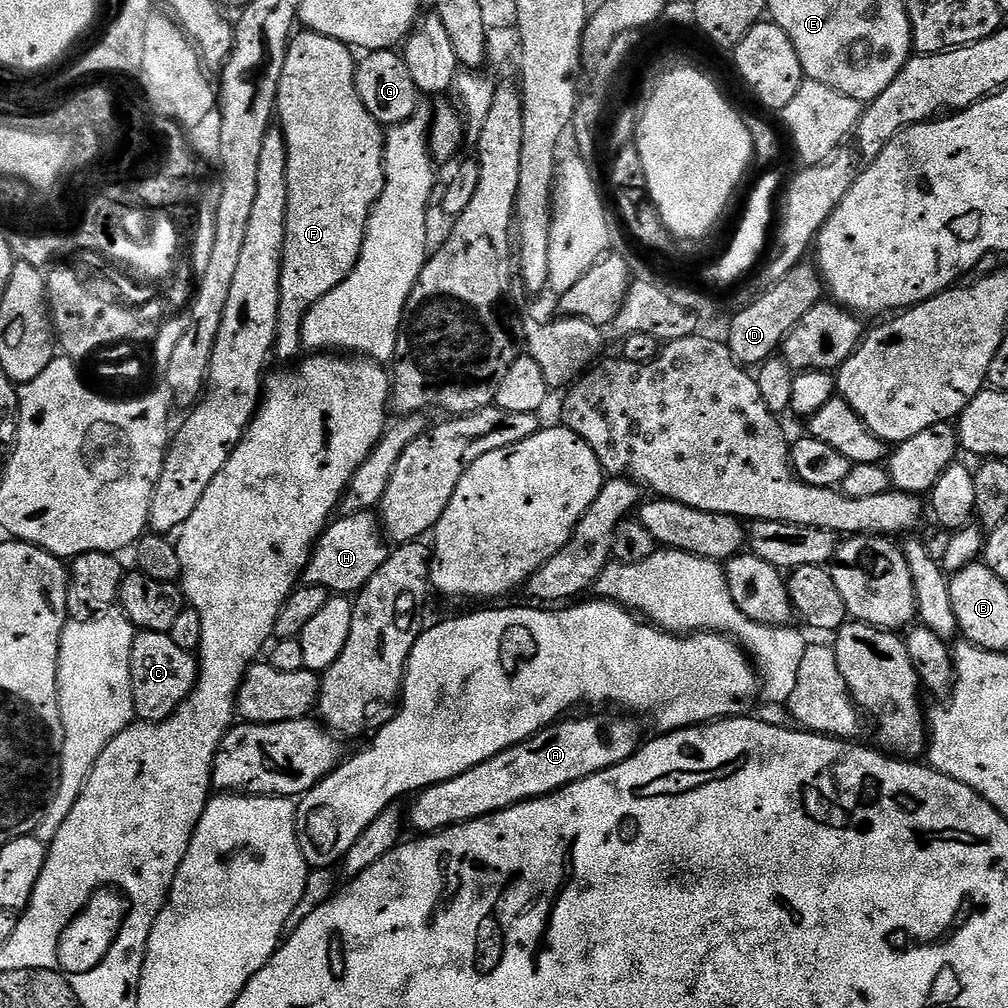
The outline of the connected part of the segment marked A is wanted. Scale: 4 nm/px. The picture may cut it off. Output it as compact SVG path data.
M616 715L620 716L584 716L581 720L561 719L548 728L542 729L541 732L535 732L530 739L514 744L502 754L466 770L466 774L458 774L458 778L450 778L446 782L423 789L413 799L417 800L413 802L412 809L409 812L407 809L407 823L409 820L420 834L440 832L443 828L453 828L456 824L465 824L471 820L501 812L504 808L521 804L524 800L535 800L537 796L549 796L550 793L565 788L568 784L578 782L590 774L598 774L630 758L642 743L640 728L632 721L635 719L631 715Z

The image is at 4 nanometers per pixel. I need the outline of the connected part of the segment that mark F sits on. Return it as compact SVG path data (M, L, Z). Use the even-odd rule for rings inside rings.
M297 31L288 41L286 62L282 66L282 78L278 82L275 115L278 117L279 129L284 133L288 151L286 238L280 267L280 301L274 345L275 359L284 360L280 362L292 362L301 355L302 322L306 314L354 270L362 254L362 242L372 208L378 203L384 190L386 132L372 117L370 110L366 110L358 94L358 60L352 56L355 56L353 49L334 38L326 38L326 34Z

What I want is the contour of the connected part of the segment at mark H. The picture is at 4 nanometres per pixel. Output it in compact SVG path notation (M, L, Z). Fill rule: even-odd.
M375 511L341 515L333 519L312 549L312 557L304 568L305 585L327 588L332 594L356 594L378 574L390 551L389 541ZM340 519L340 520L339 520Z

